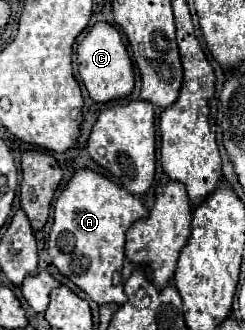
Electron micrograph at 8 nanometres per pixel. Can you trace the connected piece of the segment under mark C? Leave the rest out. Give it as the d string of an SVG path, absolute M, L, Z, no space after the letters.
M99 21L95 23L89 33L83 37L83 41L77 47L77 65L79 65L79 77L85 83L89 95L93 101L107 103L111 99L125 97L133 91L135 85L135 75L133 75L133 63L127 53L127 47L123 45L123 39L119 31L105 23Z

